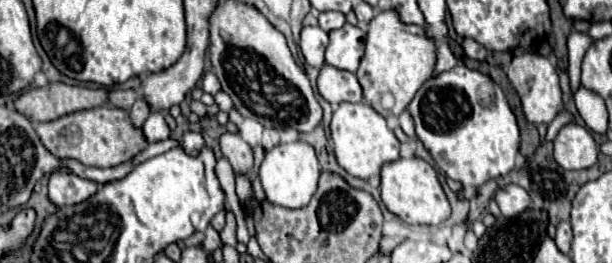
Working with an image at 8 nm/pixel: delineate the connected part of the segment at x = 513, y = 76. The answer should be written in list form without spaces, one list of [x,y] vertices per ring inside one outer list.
[[[537,53],[517,55],[517,57],[513,57],[513,61],[507,69],[507,77],[521,99],[523,113],[529,123],[535,123],[535,125],[537,123],[551,123],[555,119],[555,115],[561,111],[559,75],[557,75],[557,69],[549,63],[549,59],[545,59]]]

